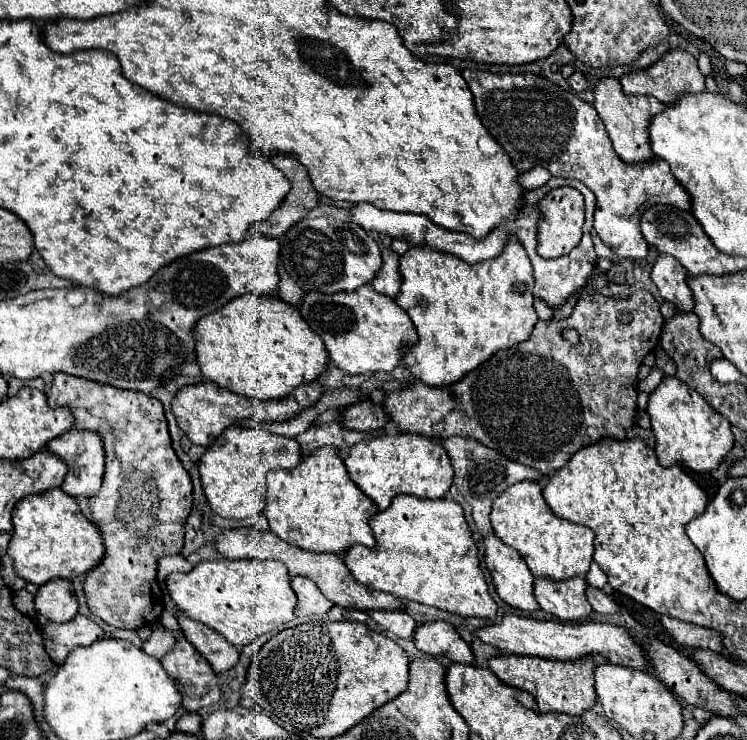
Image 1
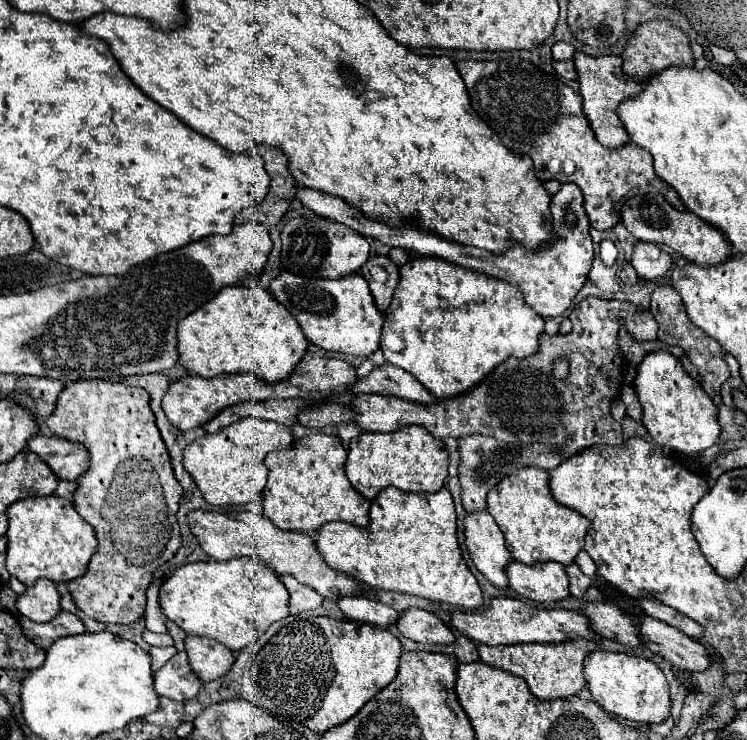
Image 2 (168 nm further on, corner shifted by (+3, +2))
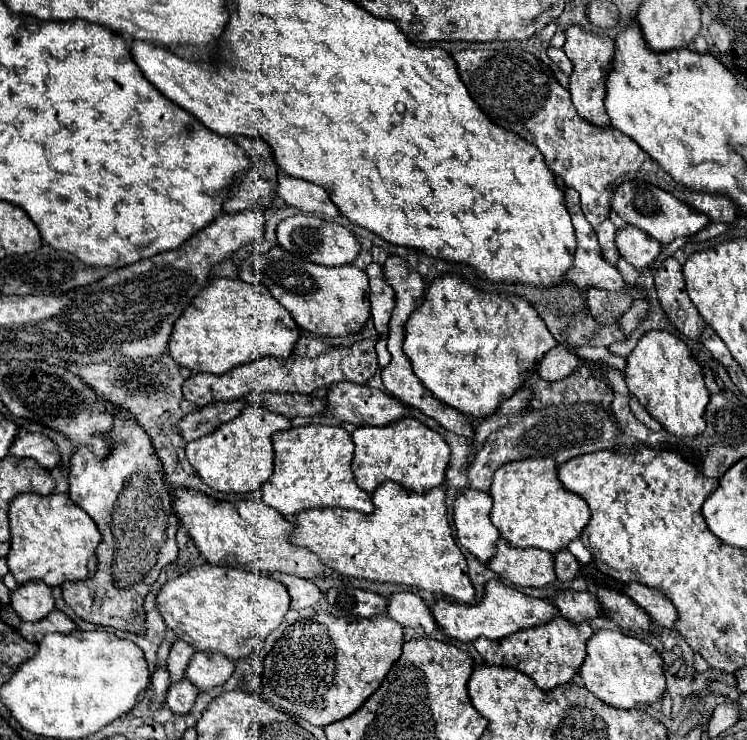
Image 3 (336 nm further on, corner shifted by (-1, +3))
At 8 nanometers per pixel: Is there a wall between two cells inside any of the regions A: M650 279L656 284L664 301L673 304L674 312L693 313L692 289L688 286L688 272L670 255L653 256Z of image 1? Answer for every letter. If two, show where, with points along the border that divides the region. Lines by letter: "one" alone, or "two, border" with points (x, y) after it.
A: one

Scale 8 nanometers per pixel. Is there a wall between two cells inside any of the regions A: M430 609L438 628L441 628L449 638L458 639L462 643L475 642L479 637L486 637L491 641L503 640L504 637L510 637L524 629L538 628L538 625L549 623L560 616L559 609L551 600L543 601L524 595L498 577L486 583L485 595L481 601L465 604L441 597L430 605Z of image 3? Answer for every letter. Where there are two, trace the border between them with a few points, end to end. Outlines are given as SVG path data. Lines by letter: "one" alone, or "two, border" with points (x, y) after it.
A: one

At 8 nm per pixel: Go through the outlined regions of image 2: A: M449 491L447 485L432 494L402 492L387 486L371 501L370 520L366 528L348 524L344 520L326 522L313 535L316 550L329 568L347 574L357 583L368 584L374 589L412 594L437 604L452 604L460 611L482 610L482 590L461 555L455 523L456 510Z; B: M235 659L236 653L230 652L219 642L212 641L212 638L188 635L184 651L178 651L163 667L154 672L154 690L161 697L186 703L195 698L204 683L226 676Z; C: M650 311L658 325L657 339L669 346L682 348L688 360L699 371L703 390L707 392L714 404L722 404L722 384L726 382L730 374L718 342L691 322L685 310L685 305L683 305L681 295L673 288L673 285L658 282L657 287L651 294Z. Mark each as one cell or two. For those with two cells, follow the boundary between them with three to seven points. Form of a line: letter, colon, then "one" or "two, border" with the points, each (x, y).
A: one
B: two, border (184, 650), (188, 666), (203, 683)
C: one

